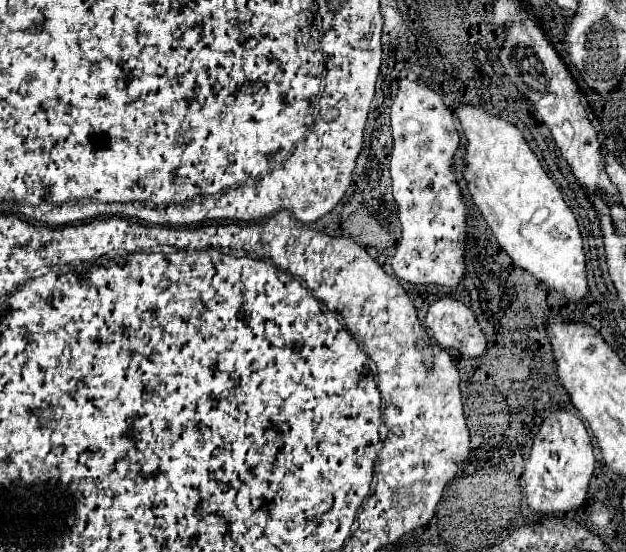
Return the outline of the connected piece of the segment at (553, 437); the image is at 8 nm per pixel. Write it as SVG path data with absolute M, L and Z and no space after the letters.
M556 411L546 417L532 443L524 471L526 501L530 511L546 515L578 509L586 499L594 467L596 459L592 451L592 441L582 419L568 411Z

